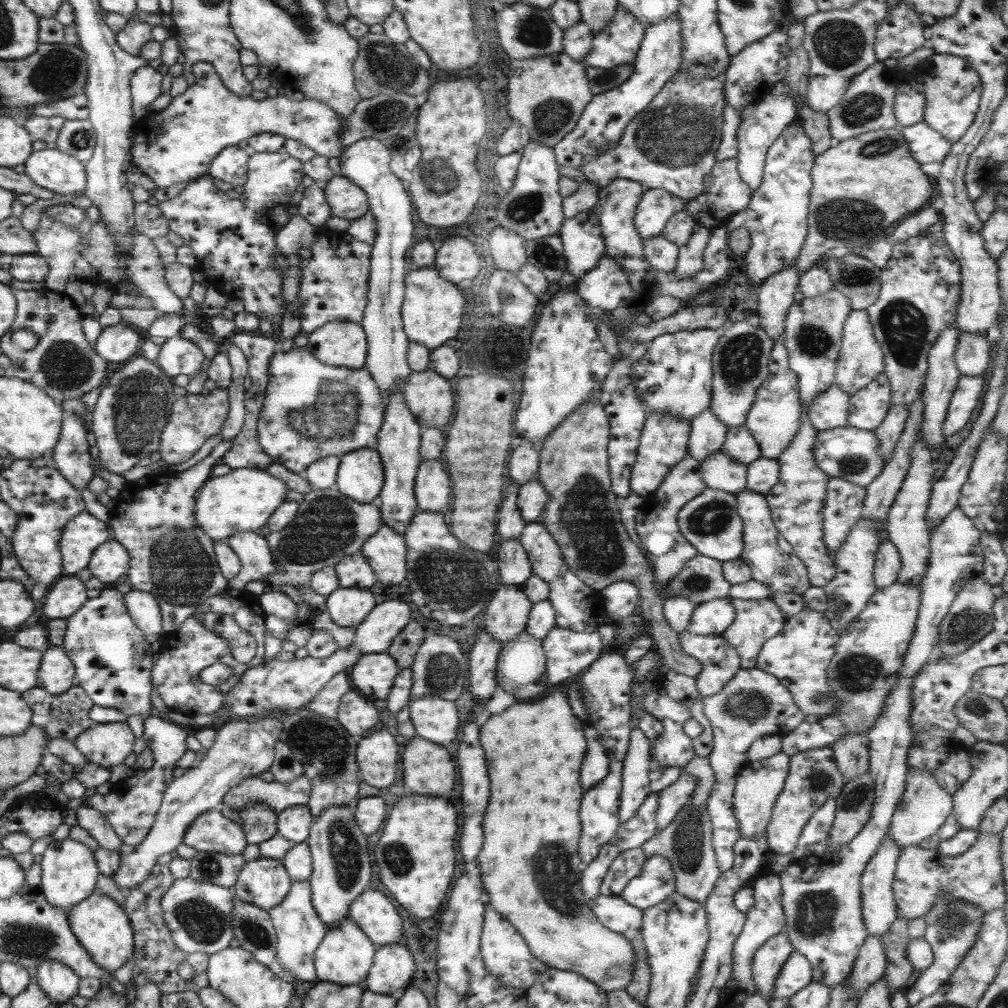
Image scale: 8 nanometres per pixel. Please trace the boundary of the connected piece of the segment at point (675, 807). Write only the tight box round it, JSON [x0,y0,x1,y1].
[655,773,696,832]

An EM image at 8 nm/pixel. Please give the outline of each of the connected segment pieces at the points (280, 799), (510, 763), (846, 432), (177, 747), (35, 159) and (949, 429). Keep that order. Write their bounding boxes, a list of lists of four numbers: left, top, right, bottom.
[[223,775,311,816],[474,690,635,993],[814,425,882,489],[82,713,187,846],[24,147,86,195],[942,375,983,440]]

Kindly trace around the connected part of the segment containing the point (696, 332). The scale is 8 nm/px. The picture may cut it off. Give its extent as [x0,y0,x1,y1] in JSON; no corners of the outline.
[632,328,718,421]

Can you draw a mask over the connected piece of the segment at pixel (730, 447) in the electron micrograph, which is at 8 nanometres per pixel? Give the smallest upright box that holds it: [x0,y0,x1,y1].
[720,424,760,465]

